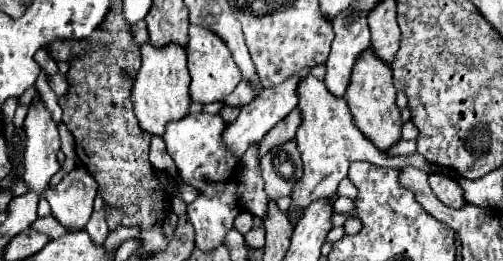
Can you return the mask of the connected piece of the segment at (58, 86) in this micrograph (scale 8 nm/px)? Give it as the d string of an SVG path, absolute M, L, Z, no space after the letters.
M62 72L48 76L48 84L50 84L50 88L54 90L56 96L64 96L68 92L68 82L66 82L66 76Z

